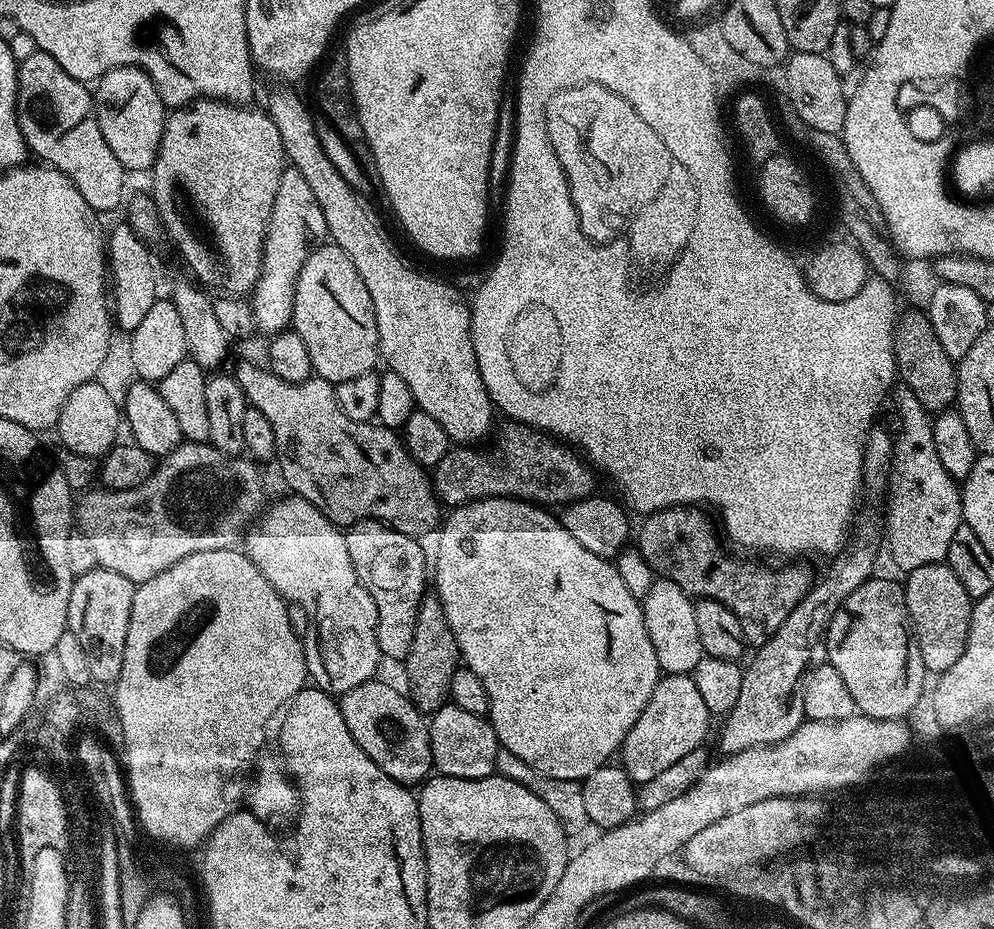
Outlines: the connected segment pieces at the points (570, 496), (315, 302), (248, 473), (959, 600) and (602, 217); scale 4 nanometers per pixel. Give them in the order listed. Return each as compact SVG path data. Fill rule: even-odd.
M508 422L505 425L500 432L500 456L504 464L487 464L482 457L476 456L475 447L453 447L442 462L436 464L430 476L437 500L448 506L459 506L474 500L515 498L540 506L563 506L593 495L594 472L579 451L526 424Z
M331 242L313 248L302 266L296 279L291 327L306 342L313 373L334 386L377 367L380 339L370 290L358 278L354 262Z
M182 442L155 465L152 476L146 478L142 486L126 490L85 491L81 495L85 496L81 500L79 497L75 505L74 520L86 542L90 542L97 565L114 570L114 574L122 574L122 578L130 578L132 584L139 586L190 554L236 548L241 543L244 533L266 507L264 480L255 467L259 468L251 459L243 455L227 456L211 443Z
M941 562L919 566L907 573L903 581L904 597L908 616L912 620L912 630L922 650L922 662L929 673L939 674L950 670L968 645L968 631L972 622L973 597L968 595L966 586L958 580L958 574Z
M579 84L577 88L567 88L553 96L548 104L546 122L554 154L558 154L558 162L568 179L580 228L589 240L611 242L617 239L667 182L673 158L670 150L666 150L666 142L658 138L654 129L646 126L638 110L634 110L626 98L601 84Z

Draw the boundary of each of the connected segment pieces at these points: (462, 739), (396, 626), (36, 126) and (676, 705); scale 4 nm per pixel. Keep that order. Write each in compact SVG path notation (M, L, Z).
M446 702L428 720L428 737L432 751L432 766L439 775L450 778L486 778L496 772L500 743L491 720L470 714L462 706Z
M379 520L355 521L344 532L346 538L346 550L350 562L354 562L354 570L360 579L360 585L368 591L370 598L374 598L374 606L378 610L378 622L376 633L378 634L378 646L381 657L388 656L396 662L403 661L408 655L410 646L414 642L414 622L418 618L418 606L426 595L424 588L424 548L419 539L407 536L398 530L389 528L387 524L381 524Z
M37 50L16 69L16 121L29 153L41 156L45 165L66 174L90 207L97 214L105 214L125 199L126 169L114 158L114 150L106 146L106 138L98 130L93 93L84 88L87 87L66 74L50 54Z
M661 675L660 681L654 686L654 694L650 694L650 702L646 702L646 710L638 714L638 722L630 726L630 734L626 734L624 743L620 746L618 760L624 773L637 785L650 782L656 774L669 769L674 762L678 762L680 758L704 744L702 742L708 736L708 720L710 721L710 714L706 710L706 701L700 697L698 686L694 686L691 675Z

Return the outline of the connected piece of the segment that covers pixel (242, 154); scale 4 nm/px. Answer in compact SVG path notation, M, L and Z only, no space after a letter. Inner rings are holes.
M201 98L193 100L191 104L181 104L173 107L167 113L162 142L156 155L156 163L150 169L150 177L152 176L150 195L156 201L156 208L160 212L163 231L168 231L168 236L176 243L176 248L180 251L181 258L192 267L193 274L191 273L191 275L205 289L213 290L212 288L217 288L220 294L227 294L232 298L247 297L252 289L256 287L256 279L260 277L264 258L264 233L268 231L268 219L274 210L274 198L278 194L278 182L282 178L286 167L282 134L278 134L278 126L274 126L274 122L268 117L267 111L260 109L259 112L258 109L252 107L237 106L227 100L215 98Z

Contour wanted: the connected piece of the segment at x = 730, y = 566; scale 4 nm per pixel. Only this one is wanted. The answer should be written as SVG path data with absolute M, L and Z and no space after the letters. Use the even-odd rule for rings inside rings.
M681 506L678 508L664 508L661 512L654 512L643 517L644 525L640 528L640 541L638 547L642 558L652 567L657 577L674 580L682 586L682 590L693 598L706 600L720 600L735 614L738 622L742 622L742 634L749 645L759 646L786 622L786 618L798 606L802 597L808 595L810 579L800 568L780 568L775 572L772 568L755 568L752 564L743 564L732 556L723 556L716 549L716 532L708 525L701 509L696 506ZM680 544L688 555L692 564L680 564Z

